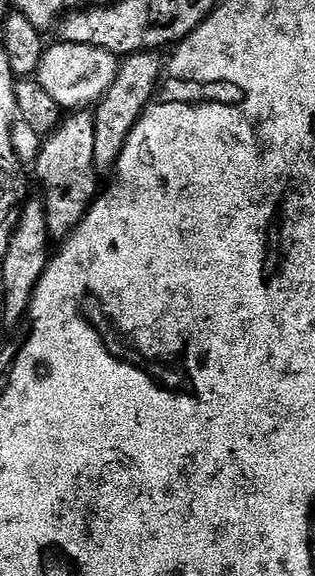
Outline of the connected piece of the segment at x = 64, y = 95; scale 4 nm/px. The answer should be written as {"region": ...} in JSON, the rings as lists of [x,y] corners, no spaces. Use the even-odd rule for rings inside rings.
{"region":[[[60,40],[54,42],[54,46],[52,43],[46,49],[35,78],[55,103],[61,106],[62,111],[81,112],[96,107],[111,84],[115,84],[118,55],[91,44],[71,44]]]}

